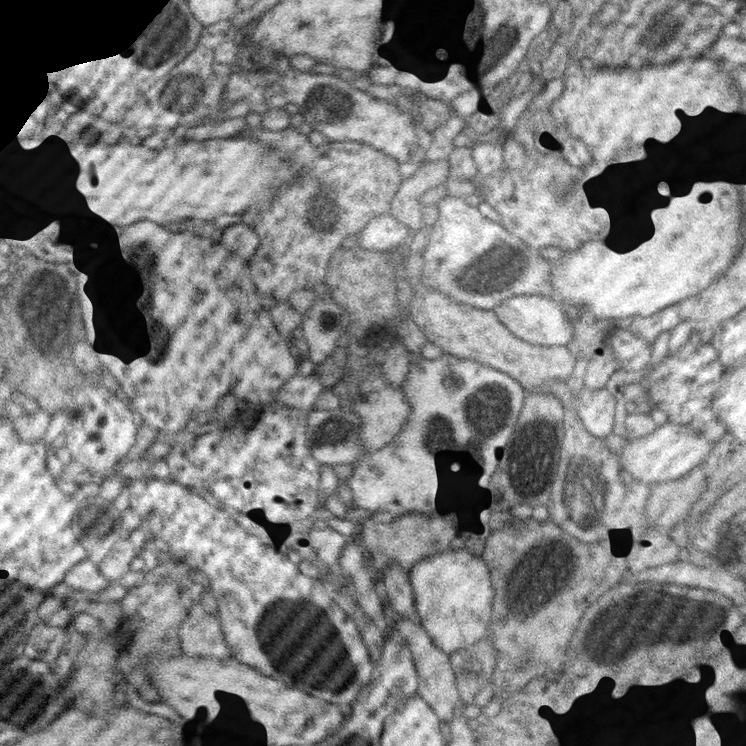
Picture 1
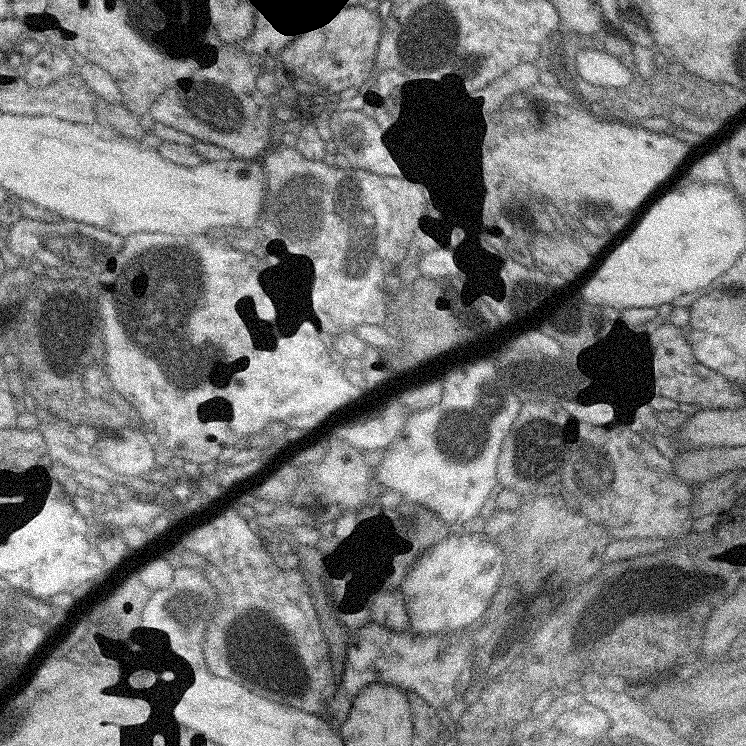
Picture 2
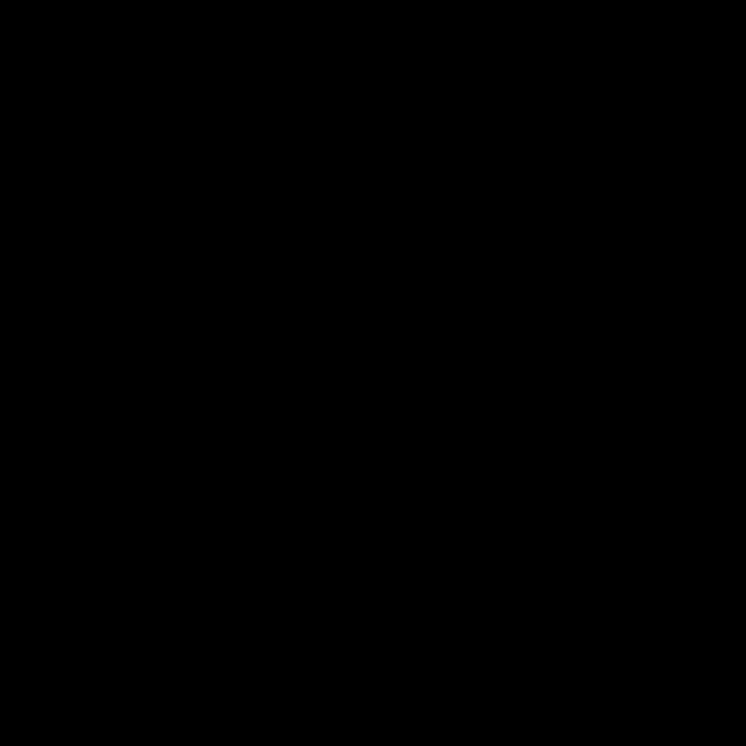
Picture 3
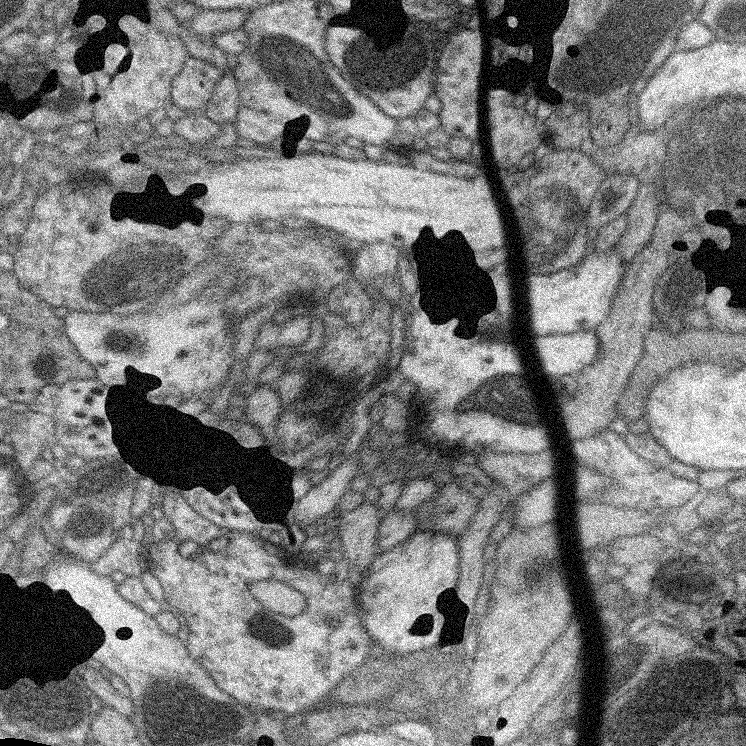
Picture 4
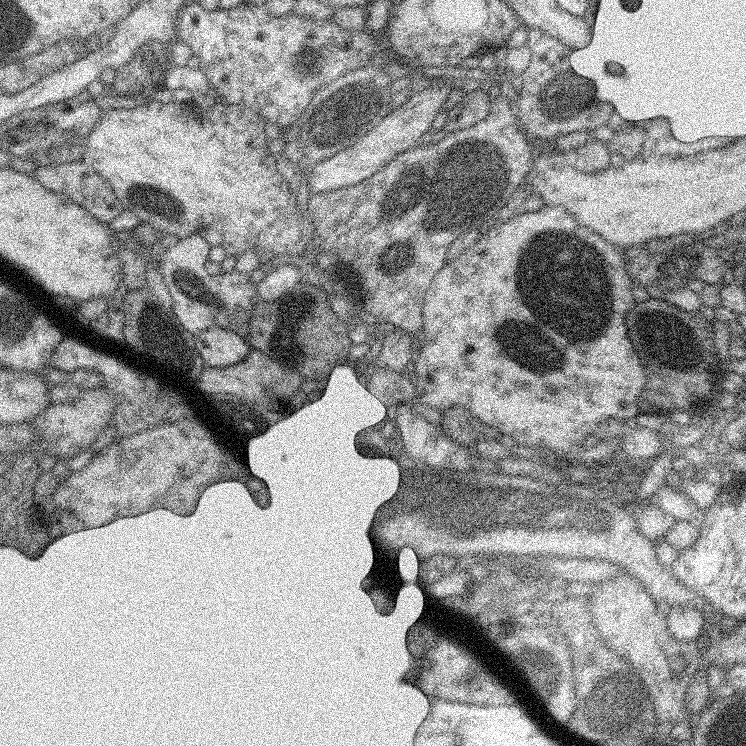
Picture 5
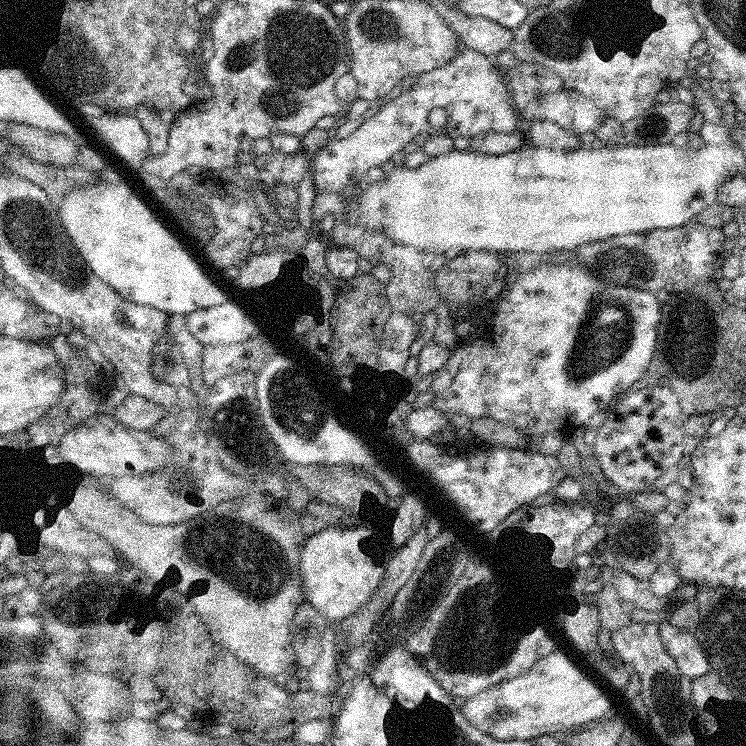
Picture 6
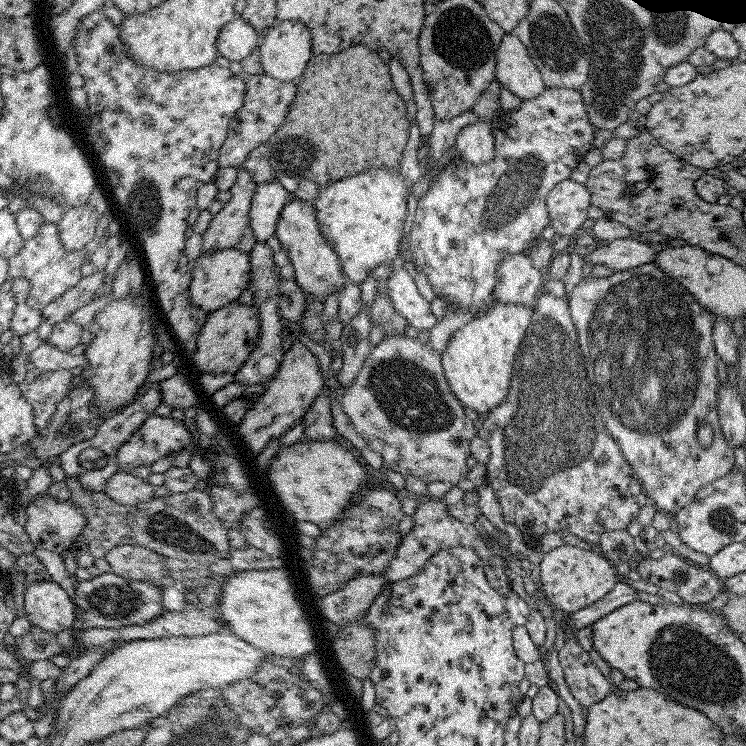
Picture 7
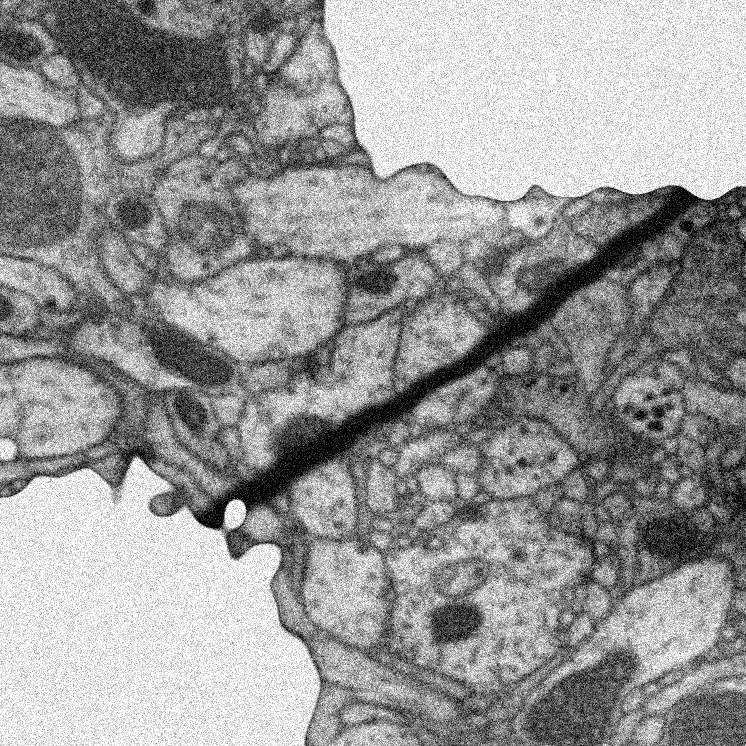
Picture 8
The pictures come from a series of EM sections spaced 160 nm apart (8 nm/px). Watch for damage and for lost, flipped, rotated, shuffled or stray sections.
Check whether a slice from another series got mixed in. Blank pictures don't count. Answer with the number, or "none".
7

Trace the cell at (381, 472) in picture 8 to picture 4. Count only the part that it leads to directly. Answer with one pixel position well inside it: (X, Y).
(358, 524)

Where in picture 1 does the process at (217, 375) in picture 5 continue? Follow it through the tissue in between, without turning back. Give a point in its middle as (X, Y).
(475, 334)

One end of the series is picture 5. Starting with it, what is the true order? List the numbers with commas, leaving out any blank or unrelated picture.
5, 2, 1, 6, 4, 8

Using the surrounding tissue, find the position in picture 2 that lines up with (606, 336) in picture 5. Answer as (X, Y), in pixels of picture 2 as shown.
(134, 335)

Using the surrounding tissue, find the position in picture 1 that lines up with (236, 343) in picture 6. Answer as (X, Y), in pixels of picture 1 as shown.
(544, 353)

